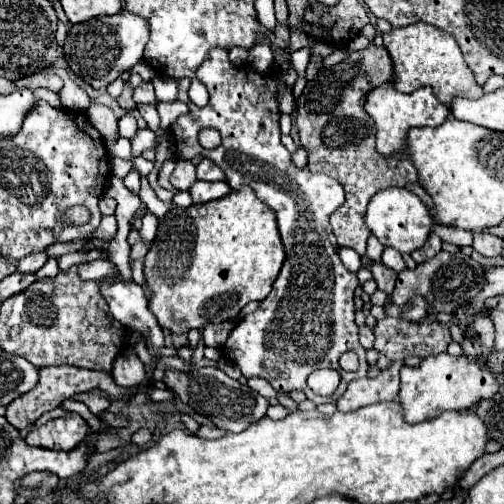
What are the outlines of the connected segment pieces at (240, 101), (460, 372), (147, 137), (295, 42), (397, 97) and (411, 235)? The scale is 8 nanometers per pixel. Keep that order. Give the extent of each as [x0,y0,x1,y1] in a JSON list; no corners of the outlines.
[[170,49,368,405],[400,353,498,423],[130,127,156,159],[286,29,308,53],[364,83,450,155],[364,189,434,253]]

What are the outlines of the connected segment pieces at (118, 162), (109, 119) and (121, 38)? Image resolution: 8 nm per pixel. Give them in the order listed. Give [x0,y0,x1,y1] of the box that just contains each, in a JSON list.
[[112,159,132,177],[86,103,118,139],[64,11,148,89]]

